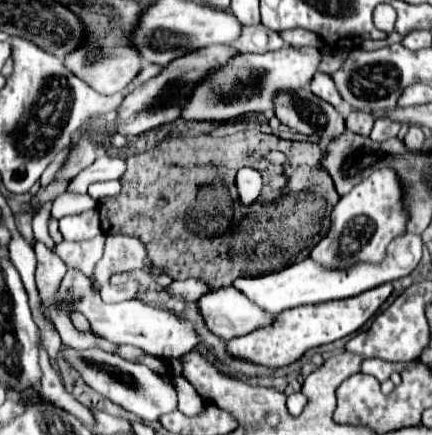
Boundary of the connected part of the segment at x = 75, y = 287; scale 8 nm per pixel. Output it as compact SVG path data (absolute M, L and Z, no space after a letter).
M76 271L66 273L66 277L62 279L62 283L58 287L58 297L60 297L60 309L66 311L68 315L72 315L74 311L82 313L90 323L90 331L96 333L98 337L104 337L112 343L136 345L136 347L140 347L152 355L158 355L162 359L180 357L184 353L188 353L190 349L194 349L200 341L196 331L192 329L192 325L188 321L178 319L170 311L150 307L138 299L122 301L116 305L104 303L100 299L100 293L96 291L92 279L88 279L82 273L76 273Z

